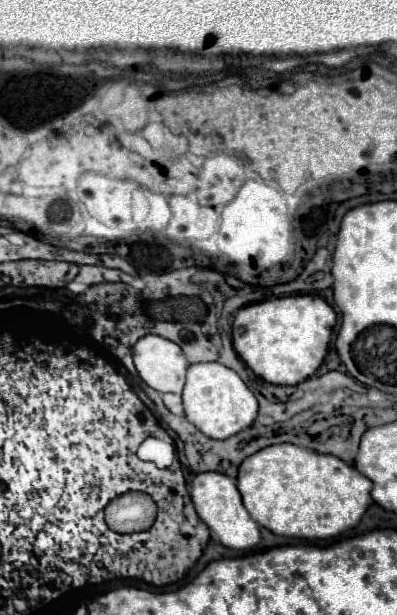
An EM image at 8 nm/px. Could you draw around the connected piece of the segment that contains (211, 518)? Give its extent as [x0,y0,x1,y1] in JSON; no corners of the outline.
[189,472,261,550]

